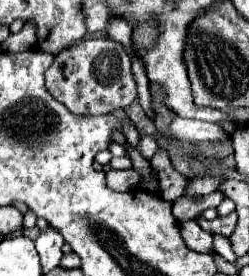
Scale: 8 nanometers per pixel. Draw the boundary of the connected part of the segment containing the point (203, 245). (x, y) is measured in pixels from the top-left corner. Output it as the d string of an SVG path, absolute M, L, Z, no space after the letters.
M196 220L180 222L180 232L182 232L182 238L184 238L188 248L192 248L196 252L210 252L212 250L212 236L210 236L210 232L202 230Z

